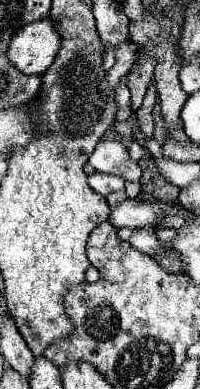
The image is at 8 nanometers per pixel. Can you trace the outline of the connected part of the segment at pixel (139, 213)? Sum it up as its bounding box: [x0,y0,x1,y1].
[108,199,160,229]

